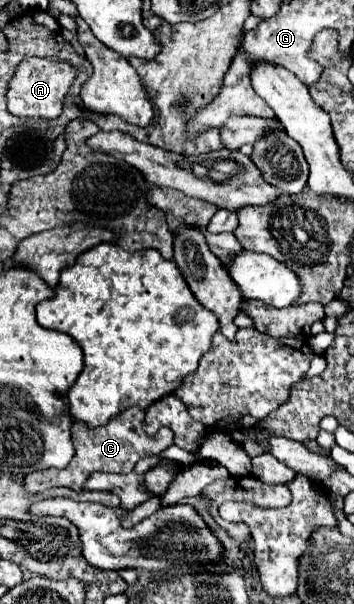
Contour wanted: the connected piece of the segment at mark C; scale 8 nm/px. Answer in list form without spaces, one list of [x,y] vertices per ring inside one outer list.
[[[127,407],[121,411],[121,415],[113,417],[107,425],[101,427],[87,427],[87,423],[73,421],[71,425],[71,437],[75,445],[75,457],[65,469],[45,469],[37,473],[29,473],[23,479],[23,489],[27,493],[43,493],[53,487],[69,487],[75,491],[81,491],[85,479],[95,473],[95,471],[105,471],[105,473],[131,473],[135,463],[145,457],[159,455],[174,443],[174,433],[166,427],[164,437],[149,437],[143,431],[143,419],[145,419],[145,409],[141,407]]]

